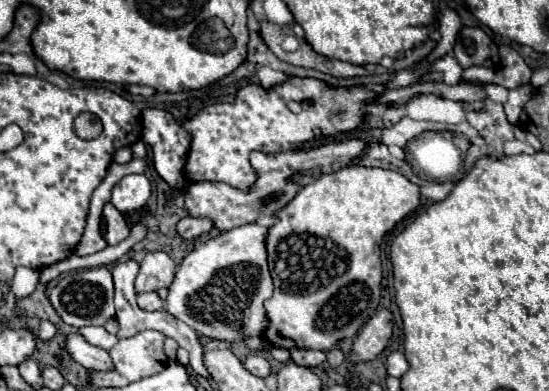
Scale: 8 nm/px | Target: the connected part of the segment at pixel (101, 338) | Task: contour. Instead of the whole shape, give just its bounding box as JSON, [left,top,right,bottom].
[79,326,117,350]

